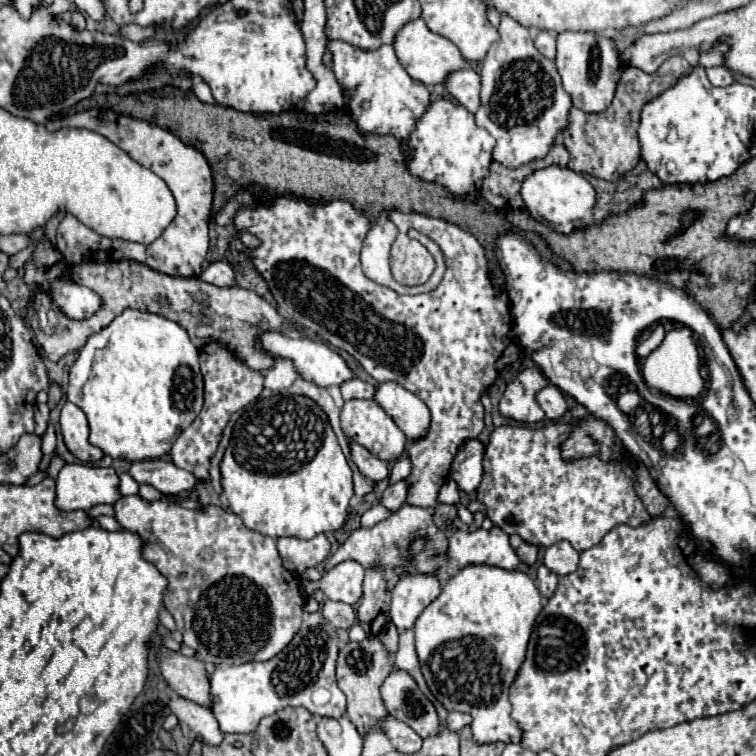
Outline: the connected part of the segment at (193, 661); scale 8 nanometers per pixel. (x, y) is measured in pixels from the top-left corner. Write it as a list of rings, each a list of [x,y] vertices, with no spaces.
[[[161,648],[161,672],[173,692],[199,706],[211,708],[211,684],[205,664],[197,658],[187,658],[179,652]]]

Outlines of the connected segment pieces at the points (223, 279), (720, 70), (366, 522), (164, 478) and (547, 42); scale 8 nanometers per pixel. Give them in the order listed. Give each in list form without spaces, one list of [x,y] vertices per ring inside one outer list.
[[[211,262],[199,276],[203,282],[215,284],[215,286],[233,286],[233,270],[227,262]]]
[[[725,66],[709,68],[709,70],[707,70],[707,76],[709,76],[711,84],[713,84],[713,82],[721,82],[721,86],[729,86],[729,84],[733,82],[733,76],[731,76],[731,72],[729,72]]]
[[[375,504],[373,508],[369,508],[363,516],[361,516],[361,526],[371,526],[371,524],[377,524],[385,518],[389,518],[393,512],[387,510],[383,504]]]
[[[161,458],[131,462],[129,474],[137,484],[149,484],[165,496],[177,496],[181,492],[195,488],[197,484],[191,472],[177,468],[173,462],[161,460]]]
[[[541,30],[541,32],[535,36],[535,48],[537,48],[543,56],[547,56],[549,60],[553,60],[553,58],[555,58],[555,34]]]

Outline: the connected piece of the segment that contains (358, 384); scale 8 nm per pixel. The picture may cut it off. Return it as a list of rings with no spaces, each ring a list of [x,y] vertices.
[[[353,378],[353,380],[349,380],[347,384],[341,386],[343,400],[353,400],[353,398],[373,400],[373,398],[375,398],[375,392],[377,392],[377,386],[373,386],[373,384],[369,384],[369,382],[363,382],[363,380],[359,380],[359,378]]]

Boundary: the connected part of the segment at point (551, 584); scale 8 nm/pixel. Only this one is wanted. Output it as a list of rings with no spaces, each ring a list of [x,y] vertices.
[[[539,566],[539,570],[537,570],[537,588],[539,588],[539,592],[545,596],[545,598],[551,598],[553,596],[553,592],[555,592],[555,588],[557,588],[557,576],[549,570],[549,568],[545,568],[545,566]]]

